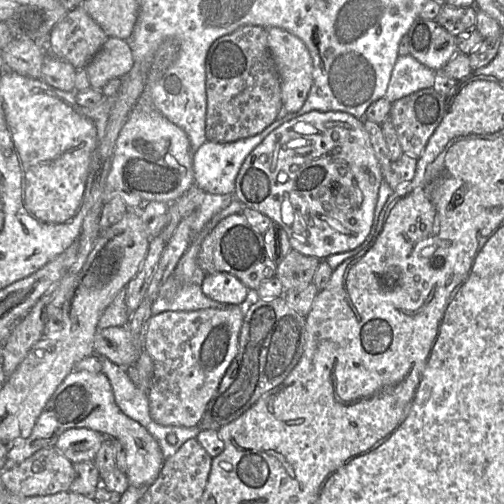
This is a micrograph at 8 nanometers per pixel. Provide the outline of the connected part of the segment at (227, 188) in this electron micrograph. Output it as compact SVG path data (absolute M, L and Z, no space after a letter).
M287 113L283 118L276 119L271 125L259 134L231 143L216 143L206 141L193 153L193 171L195 184L206 193L214 195L233 194L238 172L245 158L260 144L272 131L282 124L294 119L294 113Z

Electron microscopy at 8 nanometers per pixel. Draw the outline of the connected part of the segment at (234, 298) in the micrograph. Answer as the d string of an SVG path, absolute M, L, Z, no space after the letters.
M226 272L206 274L201 288L212 300L229 305L245 303L247 296L252 294L238 278Z

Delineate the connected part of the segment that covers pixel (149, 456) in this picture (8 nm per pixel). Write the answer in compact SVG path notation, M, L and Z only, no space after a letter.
M73 370L58 386L39 415L30 436L15 444L5 459L22 462L42 448L55 448L59 436L70 428L88 428L122 442L126 449L127 470L130 486L148 487L159 476L164 465L158 441L137 421L125 415L118 407L111 383L103 373Z

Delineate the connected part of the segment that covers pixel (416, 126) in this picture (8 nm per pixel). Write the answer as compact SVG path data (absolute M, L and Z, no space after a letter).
M433 87L391 103L390 117L404 153L419 158L446 110L446 97Z

